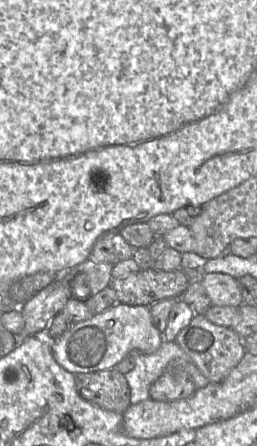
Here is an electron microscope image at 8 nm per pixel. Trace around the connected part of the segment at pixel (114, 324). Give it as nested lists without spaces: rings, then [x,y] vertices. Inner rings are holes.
[[[116,303],[91,318],[73,323],[59,338],[50,342],[57,363],[73,374],[96,372],[115,368],[131,352],[156,352],[164,335],[153,324],[149,306],[131,306]]]

